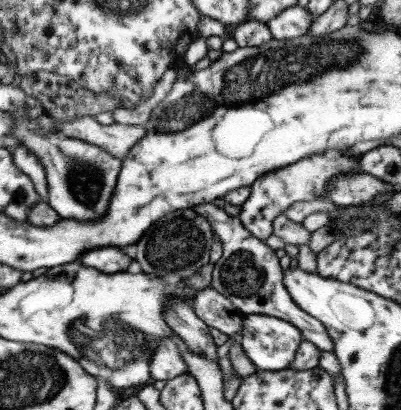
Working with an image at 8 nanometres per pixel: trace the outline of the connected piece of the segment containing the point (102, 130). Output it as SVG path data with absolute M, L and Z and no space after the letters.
M78 117L74 121L62 123L54 118L54 125L68 138L81 139L82 141L97 145L105 152L121 160L129 149L144 137L146 127L121 125L100 125L94 117Z

